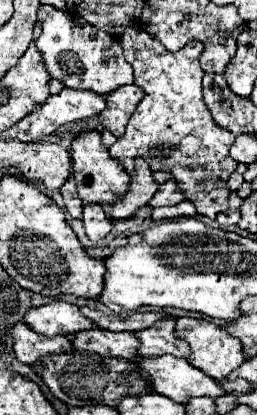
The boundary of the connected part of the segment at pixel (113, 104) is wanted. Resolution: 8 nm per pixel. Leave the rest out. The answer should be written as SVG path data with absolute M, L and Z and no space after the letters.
M135 84L131 86L121 86L115 92L111 92L109 96L105 96L107 100L107 108L99 114L101 124L115 136L121 138L127 126L127 120L131 118L135 106L139 104L139 100L143 98L143 90Z

